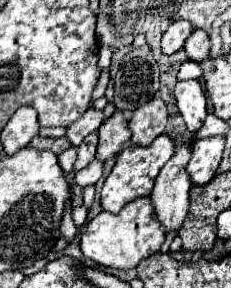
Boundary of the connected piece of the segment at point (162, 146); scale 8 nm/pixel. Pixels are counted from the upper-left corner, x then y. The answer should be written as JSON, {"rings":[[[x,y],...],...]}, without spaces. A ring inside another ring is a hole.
{"rings":[[[168,134],[158,136],[150,146],[136,146],[136,144],[128,144],[116,158],[116,166],[112,168],[112,172],[108,174],[104,186],[102,186],[102,196],[100,196],[100,204],[102,210],[108,212],[118,212],[122,210],[124,204],[132,202],[134,198],[140,196],[150,196],[152,188],[154,188],[154,180],[158,176],[158,172],[162,170],[162,166],[172,158],[174,154],[174,142]]]}

